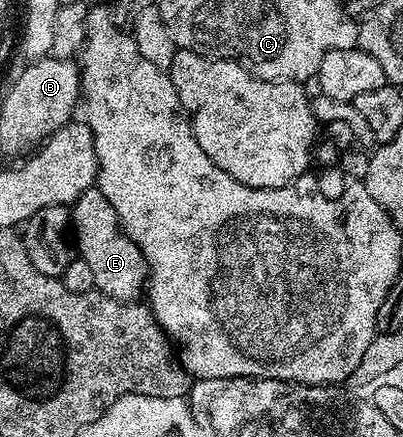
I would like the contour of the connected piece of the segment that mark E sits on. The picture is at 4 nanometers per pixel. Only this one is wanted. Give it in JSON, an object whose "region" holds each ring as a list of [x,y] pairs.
{"region":[[[91,188],[74,201],[72,238],[84,264],[92,268],[92,280],[101,293],[110,294],[121,302],[132,302],[145,291],[148,271],[144,256],[138,245],[122,230],[120,220],[116,216],[116,208],[112,208],[104,192]]]}

